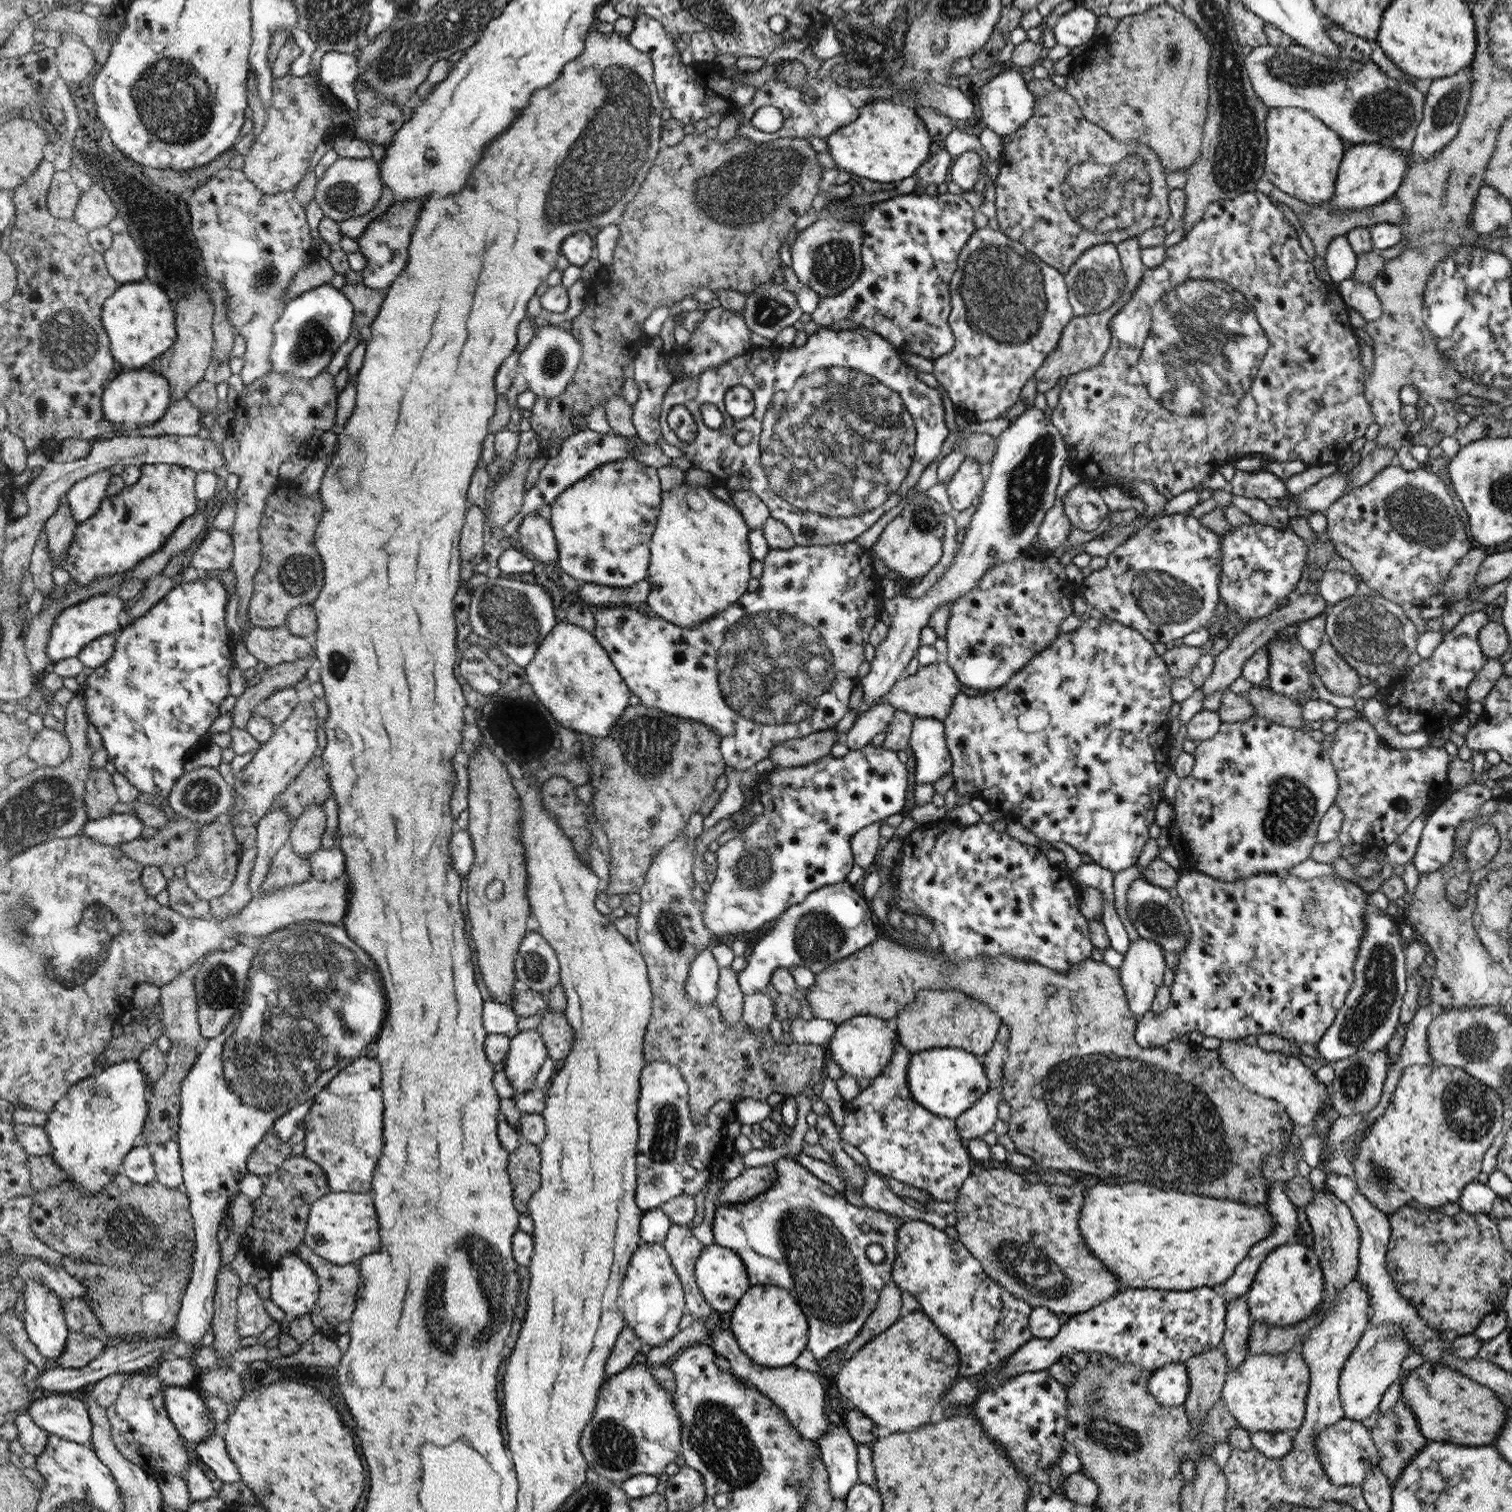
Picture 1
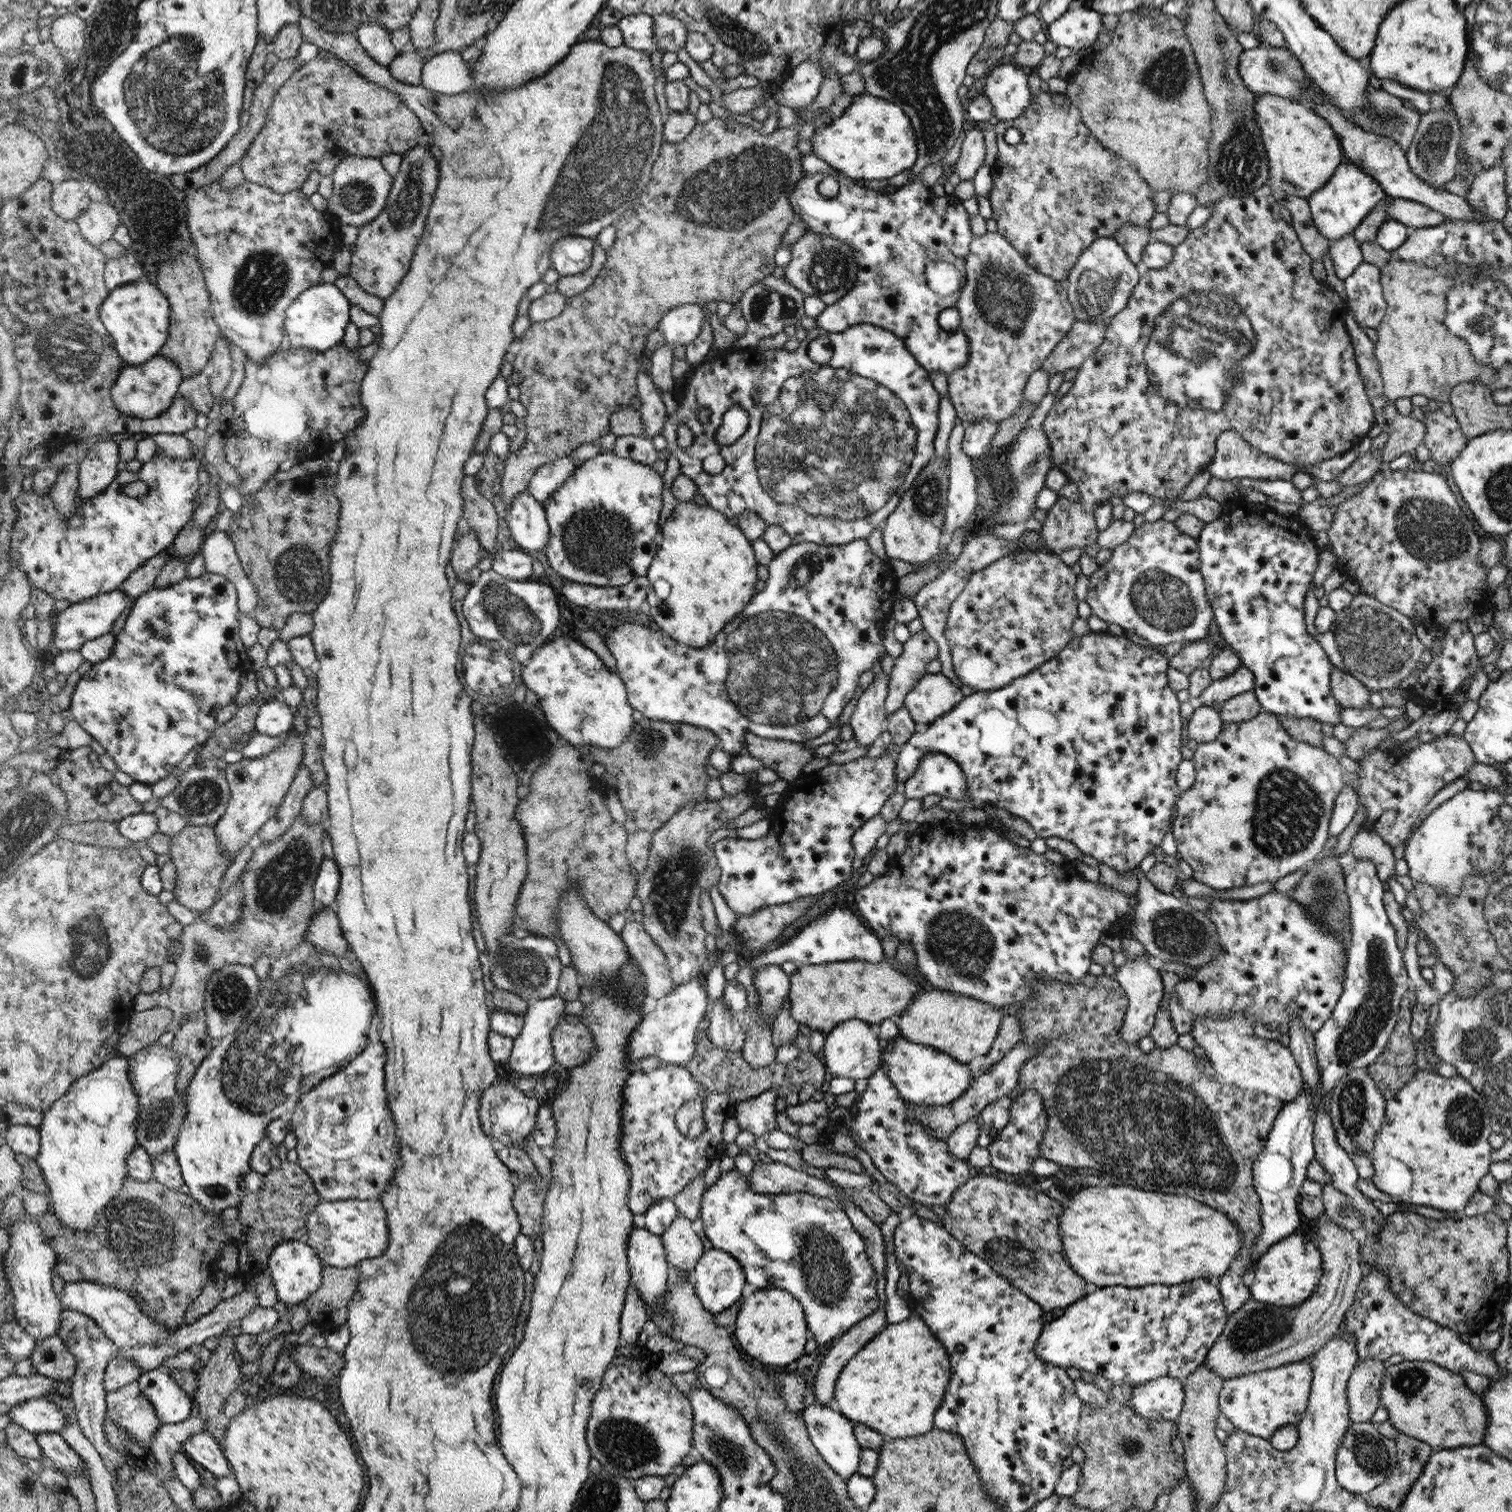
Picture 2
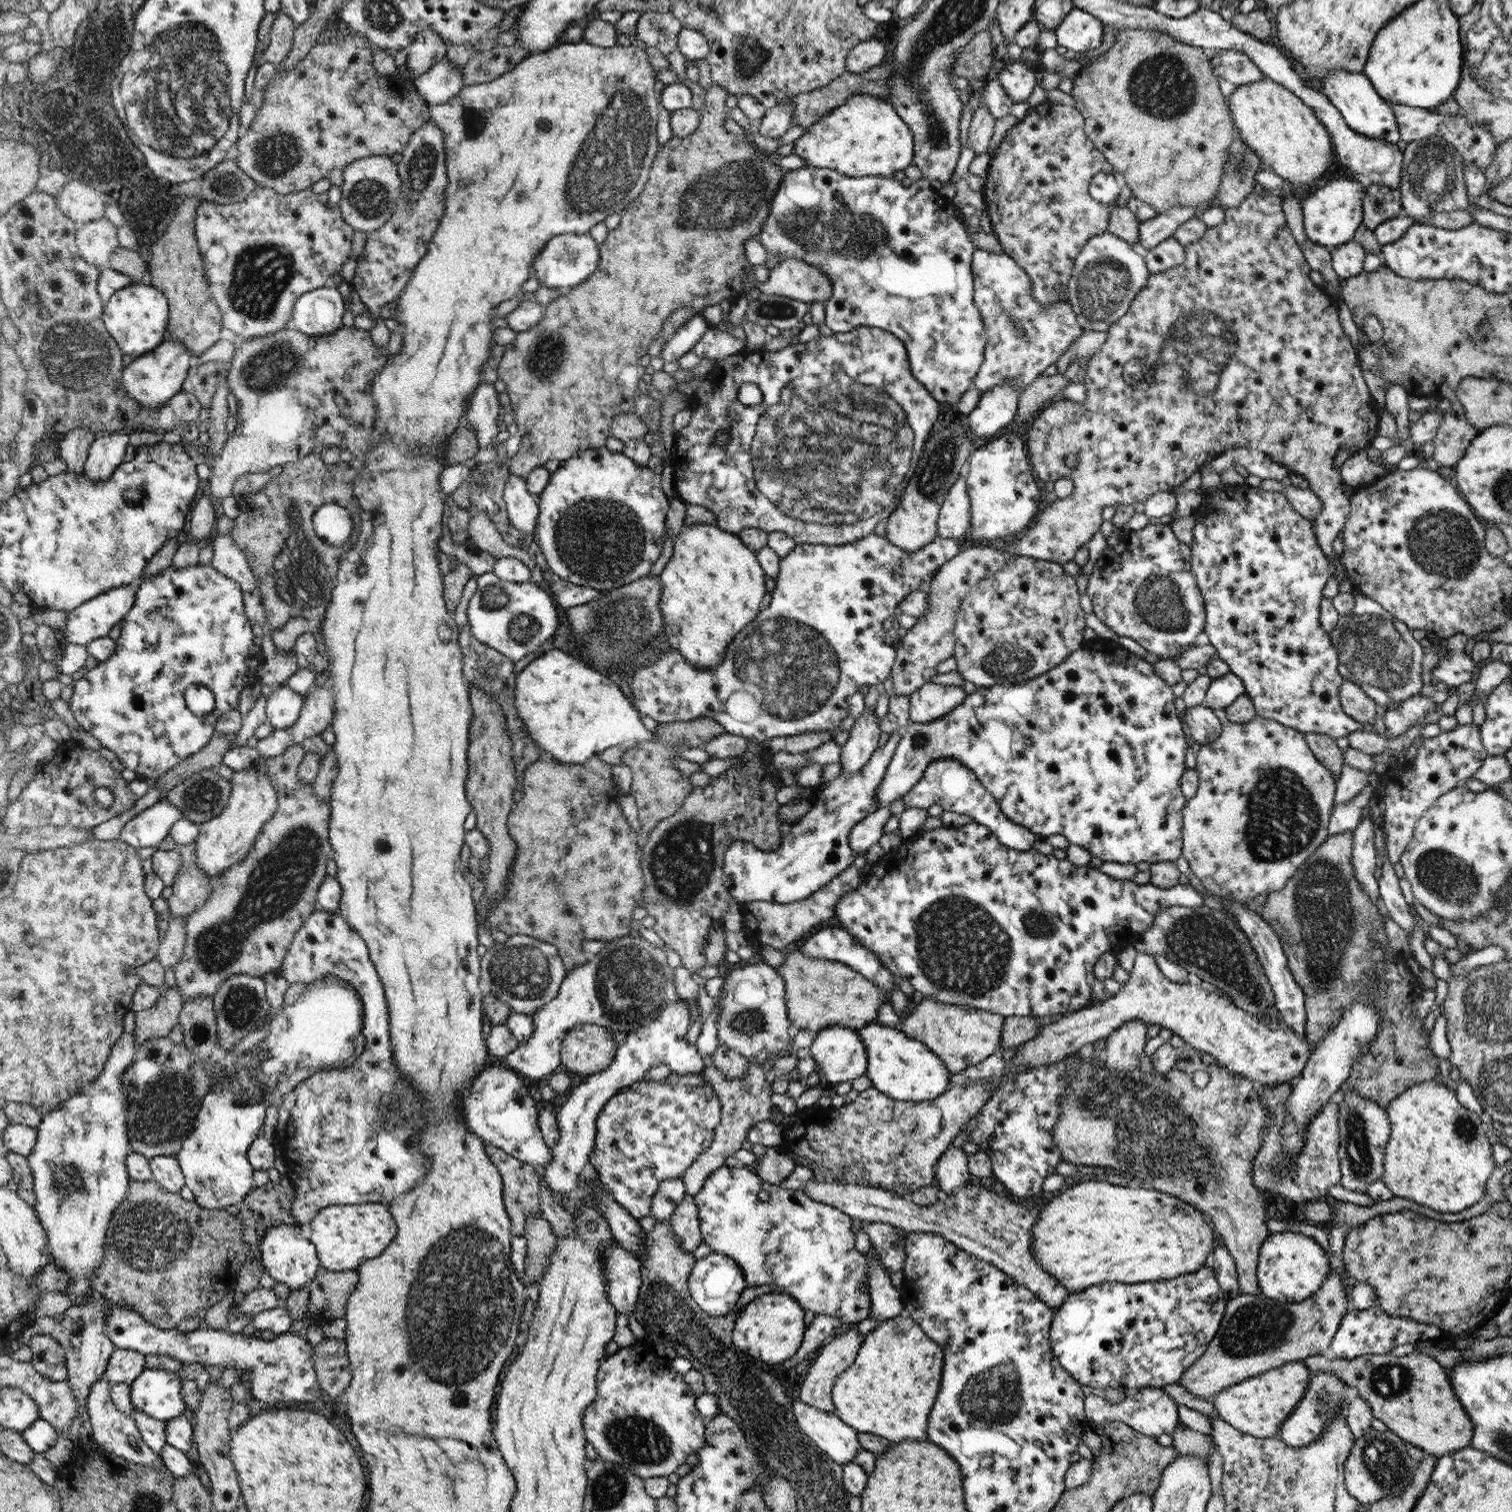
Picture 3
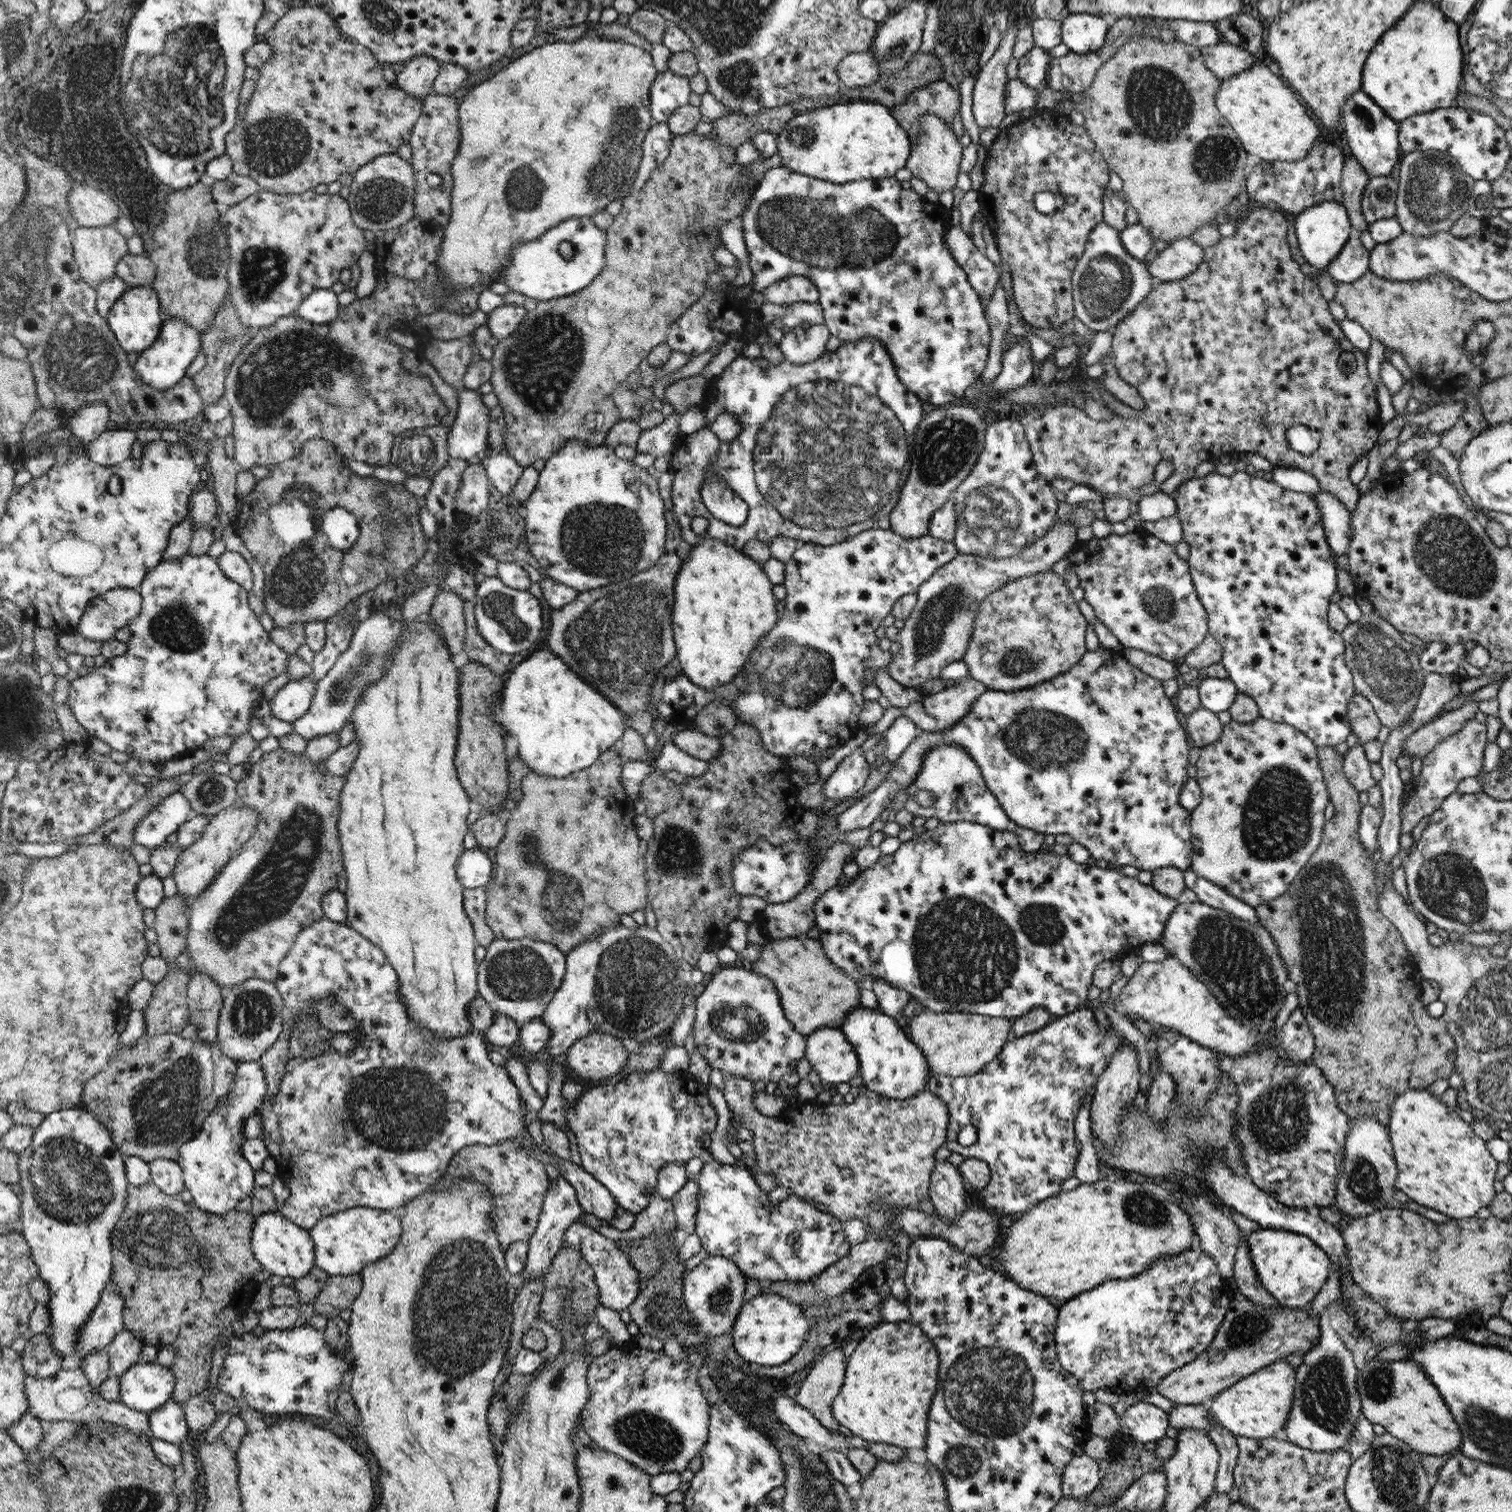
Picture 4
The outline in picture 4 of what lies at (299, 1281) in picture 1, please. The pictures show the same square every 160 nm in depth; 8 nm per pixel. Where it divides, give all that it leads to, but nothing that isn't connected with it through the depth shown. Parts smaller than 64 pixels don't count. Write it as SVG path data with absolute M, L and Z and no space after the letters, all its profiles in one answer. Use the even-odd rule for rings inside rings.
M279 1210L255 1217L251 1244L256 1260L268 1274L302 1279L310 1274L315 1266L316 1248L310 1232L300 1228L295 1221L288 1220Z

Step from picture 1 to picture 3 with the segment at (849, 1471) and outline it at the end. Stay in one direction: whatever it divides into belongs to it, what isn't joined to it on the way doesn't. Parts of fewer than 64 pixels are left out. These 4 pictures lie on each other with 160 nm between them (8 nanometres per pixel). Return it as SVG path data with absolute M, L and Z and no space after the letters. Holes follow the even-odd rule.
M800 1399L792 1400L793 1411L800 1427L813 1441L816 1446L836 1464L843 1466L848 1462L855 1460L856 1453L861 1449L859 1443L859 1432L848 1426L838 1415L835 1413L824 1412L818 1410L809 1404L806 1404Z

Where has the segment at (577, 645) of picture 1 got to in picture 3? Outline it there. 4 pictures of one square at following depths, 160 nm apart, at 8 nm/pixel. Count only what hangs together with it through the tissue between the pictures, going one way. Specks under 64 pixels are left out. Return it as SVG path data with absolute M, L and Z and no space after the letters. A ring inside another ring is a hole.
M551 649L542 653L540 658L530 662L518 676L514 684L516 694L516 710L532 734L535 744L542 748L544 758L553 758L564 764L584 764L606 748L623 743L653 740L654 733L648 731L640 716L640 712L632 705L631 700L620 691L620 688L604 674L588 668L574 656L568 656L562 649Z

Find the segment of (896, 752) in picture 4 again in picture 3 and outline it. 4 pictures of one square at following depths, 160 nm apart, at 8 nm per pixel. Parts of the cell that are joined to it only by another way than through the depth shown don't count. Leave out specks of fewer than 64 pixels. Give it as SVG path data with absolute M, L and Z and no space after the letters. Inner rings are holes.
M893 732L888 741L878 747L870 757L870 760L864 765L864 768L854 775L842 775L832 780L824 782L818 791L812 793L808 798L813 804L812 809L806 815L793 822L793 827L786 835L782 835L780 846L774 851L764 851L755 844L735 840L726 852L723 858L724 884L728 892L731 893L736 903L745 905L752 901L777 902L778 904L788 904L808 898L812 892L820 890L826 886L830 880L846 870L854 862L854 851L850 848L848 842L849 832L852 827L868 814L880 808L878 790L886 778L887 768L894 758L894 750L899 746L902 739L901 732Z

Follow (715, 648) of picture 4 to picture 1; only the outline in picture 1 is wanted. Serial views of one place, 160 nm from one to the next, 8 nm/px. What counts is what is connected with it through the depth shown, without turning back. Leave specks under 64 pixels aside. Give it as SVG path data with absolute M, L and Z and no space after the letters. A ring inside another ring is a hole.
M687 484L663 492L663 511L651 540L651 568L647 581L651 590L646 607L652 608L656 616L678 624L680 628L697 628L698 624L725 612L748 590L752 556L748 548L748 526L743 514L728 508L710 493L710 487Z

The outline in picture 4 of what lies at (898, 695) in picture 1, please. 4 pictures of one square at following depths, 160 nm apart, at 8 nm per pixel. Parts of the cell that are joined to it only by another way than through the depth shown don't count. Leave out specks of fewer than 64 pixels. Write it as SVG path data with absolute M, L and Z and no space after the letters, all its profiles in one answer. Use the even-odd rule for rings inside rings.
M966 677L940 692L923 695L904 714L915 721L918 730L944 732L964 718L987 689L983 682Z

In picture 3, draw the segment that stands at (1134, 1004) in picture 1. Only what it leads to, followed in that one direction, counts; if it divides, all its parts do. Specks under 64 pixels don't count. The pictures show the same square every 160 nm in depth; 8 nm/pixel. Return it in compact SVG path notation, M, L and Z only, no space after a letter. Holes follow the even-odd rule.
M1129 1021L1114 1032L1111 1032L1106 1040L1102 1063L1107 1064L1107 1067L1112 1069L1112 1072L1117 1072L1117 1074L1139 1068L1140 1058L1145 1056L1145 1048L1148 1041L1146 1036L1147 1027L1148 1025L1142 1021Z

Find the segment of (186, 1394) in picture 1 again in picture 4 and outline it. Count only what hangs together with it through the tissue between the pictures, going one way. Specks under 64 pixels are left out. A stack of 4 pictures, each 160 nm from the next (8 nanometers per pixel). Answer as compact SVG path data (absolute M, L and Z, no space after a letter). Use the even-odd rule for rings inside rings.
M140 1361L121 1376L122 1401L152 1414L175 1398L176 1375L171 1367Z

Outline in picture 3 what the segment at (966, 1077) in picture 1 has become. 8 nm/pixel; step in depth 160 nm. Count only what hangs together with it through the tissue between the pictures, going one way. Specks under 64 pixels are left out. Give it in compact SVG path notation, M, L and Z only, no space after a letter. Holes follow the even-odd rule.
M875 1022L858 1030L869 1054L867 1077L872 1087L894 1100L929 1101L944 1094L952 1084L952 1074L942 1059L922 1041L909 1037L902 1029Z

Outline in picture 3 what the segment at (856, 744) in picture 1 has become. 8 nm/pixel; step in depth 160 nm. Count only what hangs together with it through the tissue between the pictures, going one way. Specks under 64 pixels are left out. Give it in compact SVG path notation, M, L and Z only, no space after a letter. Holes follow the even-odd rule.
M964 545L955 559L948 560L948 563L945 563L943 567L935 572L936 574L931 578L931 581L926 584L928 586L929 607L926 609L925 615L917 618L914 626L908 629L908 632L902 636L896 646L896 664L892 665L891 670L893 684L892 694L910 696L913 692L916 692L918 688L922 687L924 683L931 681L932 676L937 673L939 663L942 663L943 660L955 654L955 624L958 618L961 600L970 594L980 581L993 575L995 576L1004 565L1014 559L1014 556L1019 555L1014 555L1008 551L999 551L994 547Z

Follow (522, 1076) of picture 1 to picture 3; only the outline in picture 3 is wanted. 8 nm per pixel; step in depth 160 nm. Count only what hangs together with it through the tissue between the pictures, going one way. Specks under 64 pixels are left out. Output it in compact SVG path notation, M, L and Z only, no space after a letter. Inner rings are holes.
M628 934L616 937L594 959L586 960L584 964L579 964L566 973L558 995L531 1016L535 1024L531 1039L520 1043L516 1051L510 1052L506 1056L506 1064L524 1077L537 1079L548 1076L562 1062L564 1036L567 1036L572 1027L580 1024L597 1025L628 1035L656 1021L672 1000L679 1002L680 999L677 995L676 968L672 968L672 960L668 960L668 952L663 947L653 946L642 936L635 937Z

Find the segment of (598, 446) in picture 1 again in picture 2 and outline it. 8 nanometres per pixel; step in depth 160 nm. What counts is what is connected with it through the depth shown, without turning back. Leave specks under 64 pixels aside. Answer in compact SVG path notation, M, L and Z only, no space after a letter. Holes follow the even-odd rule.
M568 454L543 464L530 479L527 491L534 500L545 505L552 493L572 474L580 464Z

